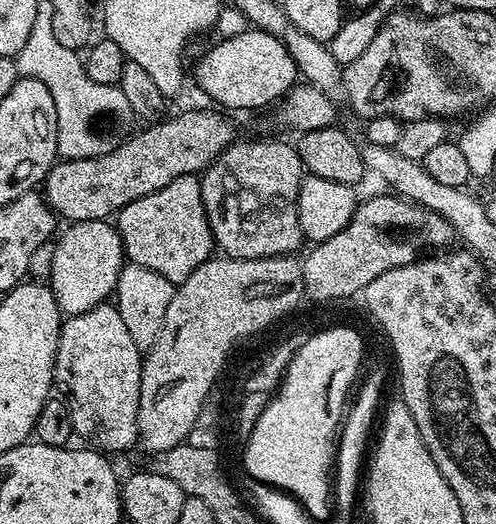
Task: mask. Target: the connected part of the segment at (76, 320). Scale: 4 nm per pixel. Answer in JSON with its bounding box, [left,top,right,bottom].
[54,304,144,452]

